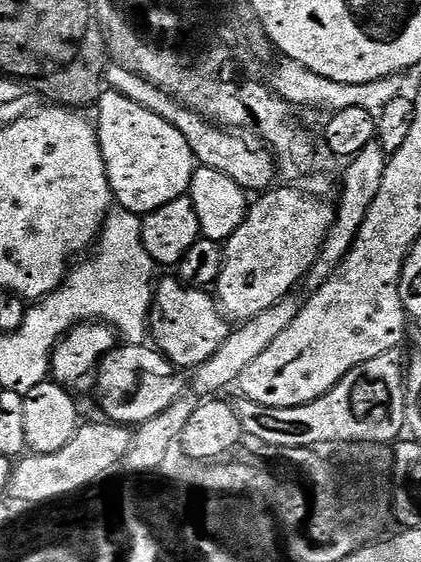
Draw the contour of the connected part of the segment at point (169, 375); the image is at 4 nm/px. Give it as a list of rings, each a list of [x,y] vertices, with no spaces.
[[[116,345],[98,362],[94,376],[95,395],[110,422],[124,425],[147,423],[165,413],[165,409],[184,394],[185,379],[179,375],[182,375],[180,368],[154,346]]]

